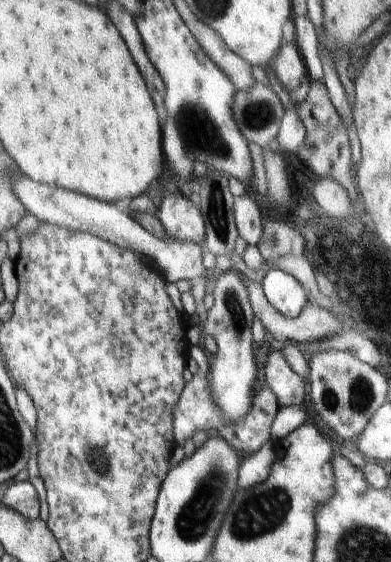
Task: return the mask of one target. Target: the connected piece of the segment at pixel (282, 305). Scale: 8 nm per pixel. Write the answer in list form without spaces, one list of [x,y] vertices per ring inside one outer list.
[[[271,269],[264,276],[261,285],[264,298],[284,318],[298,318],[308,304],[302,284],[282,269]]]

